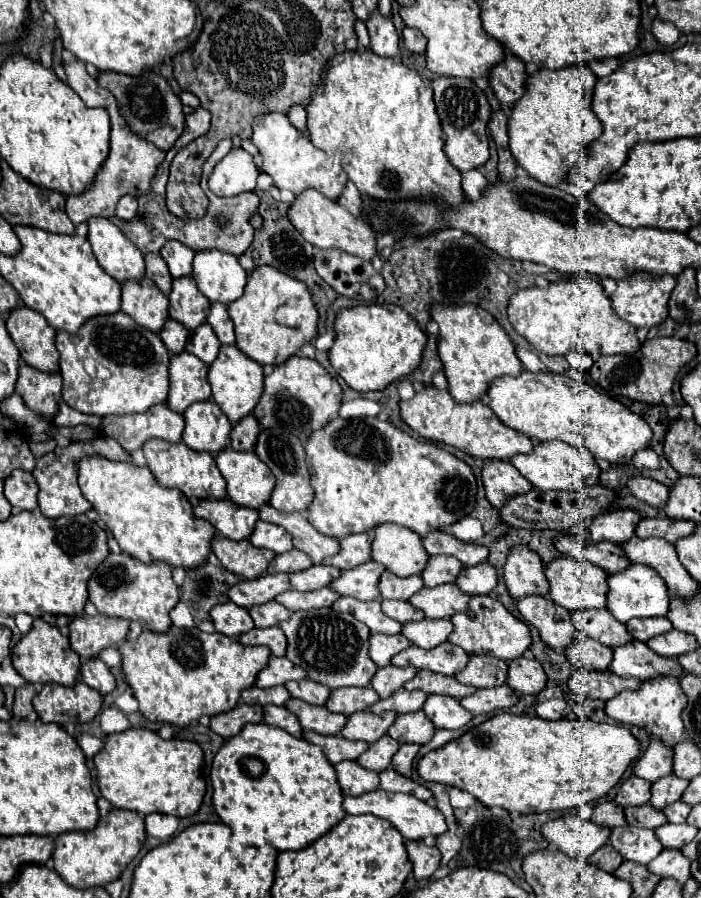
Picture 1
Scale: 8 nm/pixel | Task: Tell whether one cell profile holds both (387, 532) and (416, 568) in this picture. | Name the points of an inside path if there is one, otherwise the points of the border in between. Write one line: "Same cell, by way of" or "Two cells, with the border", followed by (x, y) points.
Same cell, by way of (399, 552)

